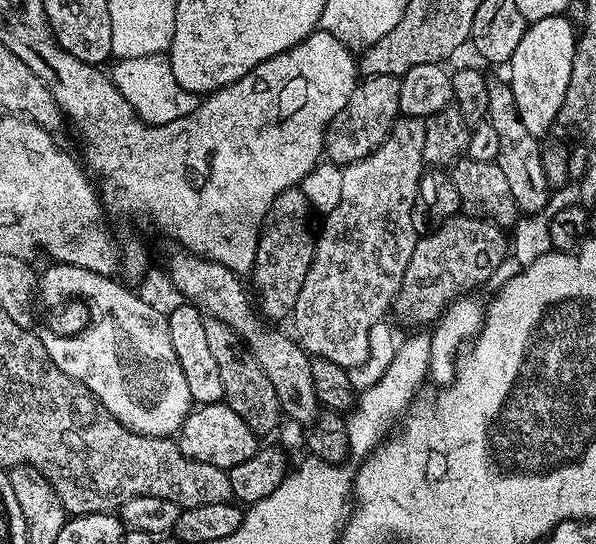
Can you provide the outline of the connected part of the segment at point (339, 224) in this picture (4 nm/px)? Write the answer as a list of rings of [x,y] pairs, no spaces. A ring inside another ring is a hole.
[[[421,117],[395,120],[381,147],[342,169],[340,201],[332,212],[325,214],[322,230],[319,233],[317,230],[314,254],[292,312],[293,336],[311,358],[323,357],[347,371],[354,371],[357,365],[365,366],[371,360],[370,341],[374,327],[386,312],[391,312],[408,259],[412,259],[419,238],[412,225],[412,209],[424,172],[425,130],[426,123]]]

